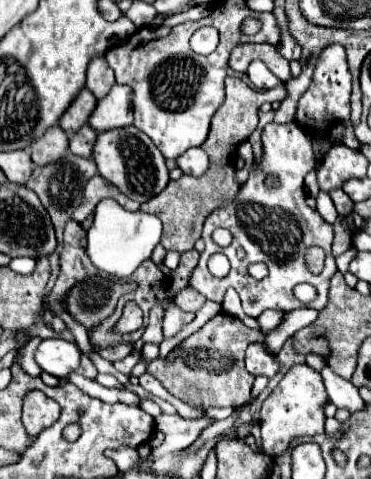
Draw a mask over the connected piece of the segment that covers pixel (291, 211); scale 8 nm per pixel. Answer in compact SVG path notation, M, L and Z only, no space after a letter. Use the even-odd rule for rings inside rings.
M269 123L263 129L263 157L259 163L253 165L249 179L241 185L237 197L233 203L215 209L203 227L203 239L205 239L205 251L201 253L199 265L193 271L191 277L191 287L197 289L199 293L203 293L207 299L215 301L215 303L223 303L223 295L229 287L233 287L243 303L243 311L245 315L257 319L265 309L281 309L281 311L293 311L293 309L301 309L301 307L311 307L321 311L327 305L327 293L329 293L329 281L337 271L335 265L335 257L331 253L331 241L333 241L333 225L325 223L321 219L321 215L311 209L311 225L303 219L303 215L299 213L297 205L295 205L295 197L297 199L305 199L305 191L303 191L303 179L305 175L315 167L313 165L313 151L309 147L309 137L307 133L297 125L297 123L287 123L287 125L277 125L277 123ZM275 175L279 179L277 187L267 187L265 185L265 177ZM219 227L225 227L233 233L233 243L223 249L217 247L211 239L211 233ZM243 247L245 249L245 257L237 259L235 249ZM309 247L323 247L325 249L325 269L319 275L313 275L307 271L305 267L305 259L303 253ZM213 253L225 253L231 261L231 273L227 279L217 279L209 273L207 269L207 261ZM251 263L265 263L269 267L269 277L263 281L255 281L253 277L249 277L247 267ZM297 283L309 283L317 289L317 297L309 303L301 303L299 299L295 299L293 295L293 287Z

